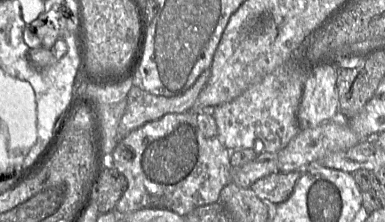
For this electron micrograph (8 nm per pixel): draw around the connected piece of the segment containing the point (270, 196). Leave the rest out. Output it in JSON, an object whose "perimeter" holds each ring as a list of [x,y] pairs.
{"perimeter":[[[278,171],[258,179],[251,188],[264,202],[278,205],[290,197],[299,177],[298,171]]]}

